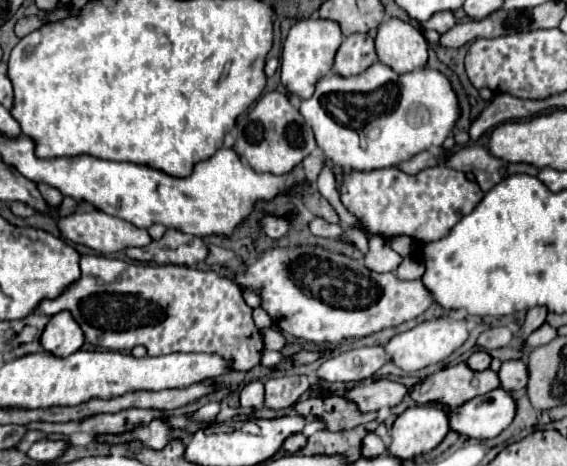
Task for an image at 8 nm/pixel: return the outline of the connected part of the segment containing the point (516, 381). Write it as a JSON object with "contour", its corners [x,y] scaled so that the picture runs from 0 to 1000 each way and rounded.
{"contour":[[[901,770],[891,775],[880,792],[880,813],[884,813],[884,830],[898,843],[905,839],[919,839],[929,830],[933,818],[933,792],[929,779],[919,770]]]}

